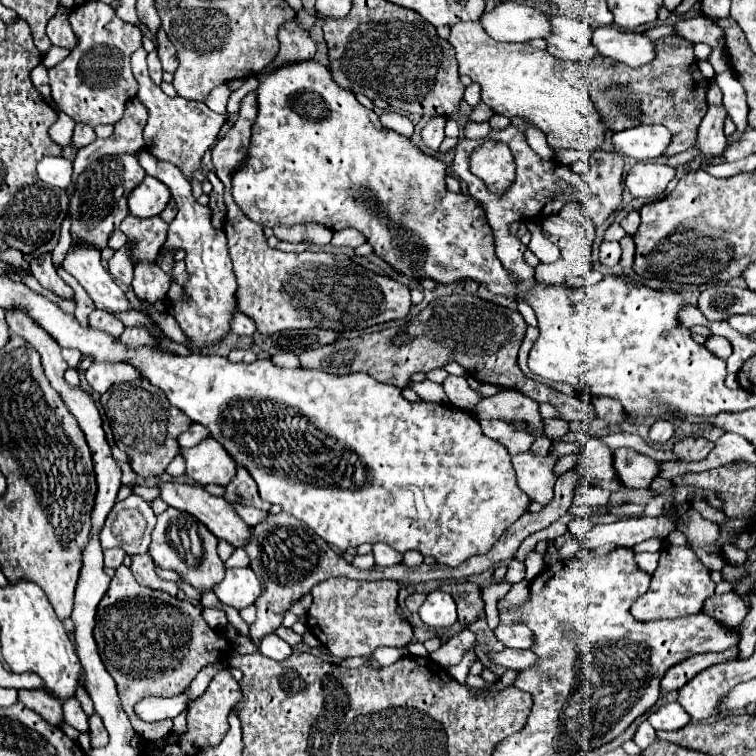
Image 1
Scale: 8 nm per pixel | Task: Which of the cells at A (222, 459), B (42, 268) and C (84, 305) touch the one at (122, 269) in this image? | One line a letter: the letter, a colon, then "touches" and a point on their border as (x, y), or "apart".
A: apart
B: apart
C: apart

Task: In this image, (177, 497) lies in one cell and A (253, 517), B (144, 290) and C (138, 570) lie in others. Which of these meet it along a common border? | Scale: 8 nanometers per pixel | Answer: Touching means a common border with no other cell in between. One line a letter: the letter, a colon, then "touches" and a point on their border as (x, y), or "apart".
A: touches (238, 514)
B: apart
C: apart

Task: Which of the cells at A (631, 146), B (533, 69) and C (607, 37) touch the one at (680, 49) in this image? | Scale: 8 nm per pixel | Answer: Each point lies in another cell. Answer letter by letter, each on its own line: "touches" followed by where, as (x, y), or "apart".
A: touches (651, 124)
B: touches (593, 104)
C: touches (626, 63)

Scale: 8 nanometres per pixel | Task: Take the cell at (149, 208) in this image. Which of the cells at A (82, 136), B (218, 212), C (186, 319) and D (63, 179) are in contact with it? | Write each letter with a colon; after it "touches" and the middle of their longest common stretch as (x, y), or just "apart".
A: apart
B: apart
C: touches (162, 182)
D: apart

